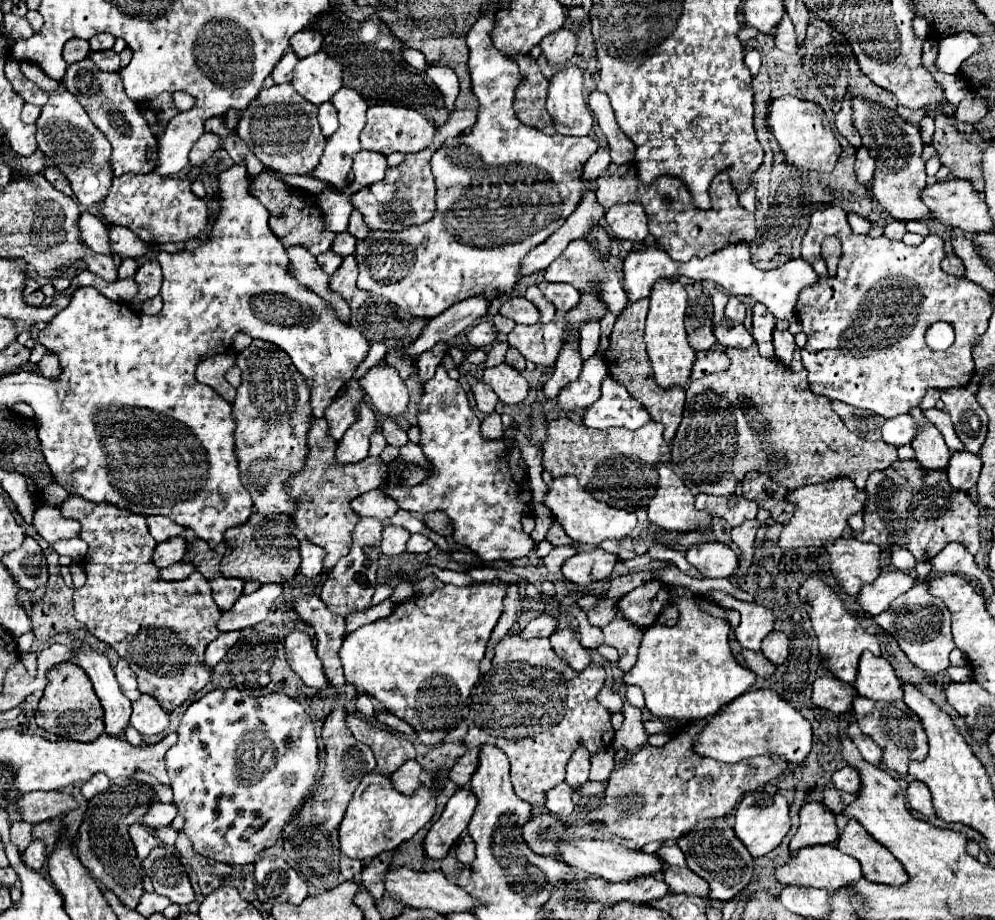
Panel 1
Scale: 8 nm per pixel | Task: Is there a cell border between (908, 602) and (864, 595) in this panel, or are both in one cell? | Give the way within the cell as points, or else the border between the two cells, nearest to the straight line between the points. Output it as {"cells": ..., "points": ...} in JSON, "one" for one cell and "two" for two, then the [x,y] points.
{"cells":"two","points":[[874,617],[884,613],[899,595],[906,593],[915,585]]}

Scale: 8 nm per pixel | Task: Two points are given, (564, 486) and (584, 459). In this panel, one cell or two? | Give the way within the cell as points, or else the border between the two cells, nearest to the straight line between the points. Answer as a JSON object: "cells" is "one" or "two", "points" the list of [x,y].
{"cells":"two","points":[[554,480],[564,476],[576,477],[581,487],[586,492],[589,492],[597,501],[630,512]]}

